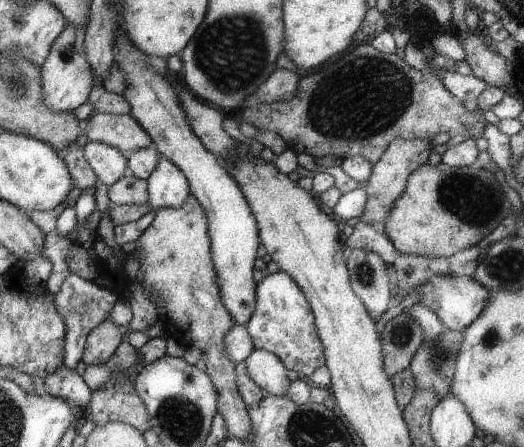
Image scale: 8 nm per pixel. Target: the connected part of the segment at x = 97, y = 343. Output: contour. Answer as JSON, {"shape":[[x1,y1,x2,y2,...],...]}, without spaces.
{"shape":[[111,318,103,320,99,326,95,326,87,334,81,362,85,366,105,364,115,354,115,350,119,350,119,344,123,342,125,330,129,330,129,326,117,326,111,322]]}

